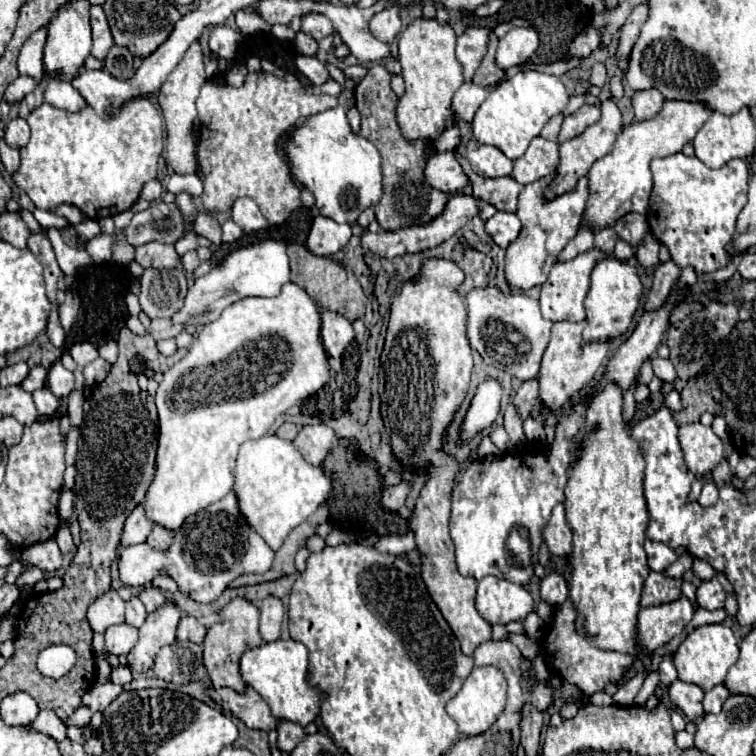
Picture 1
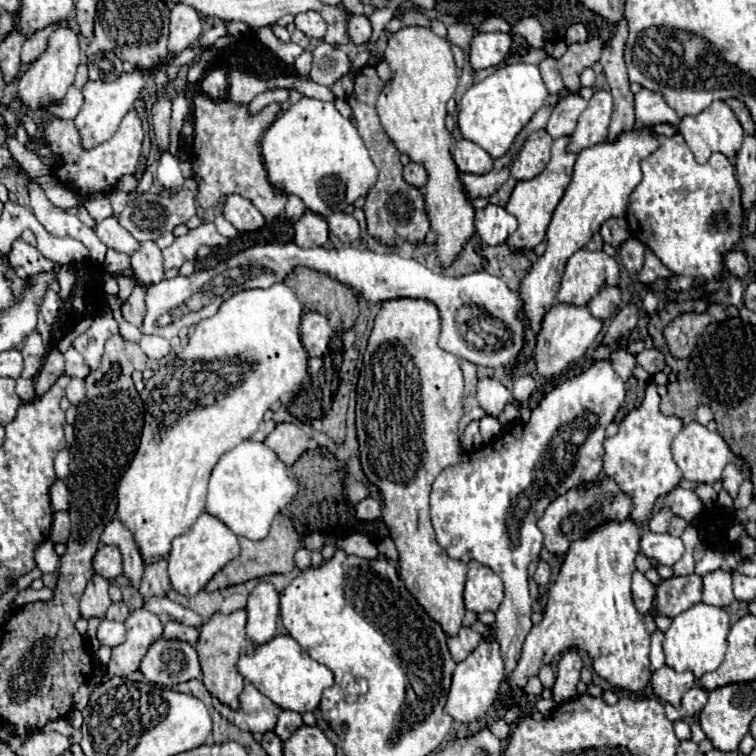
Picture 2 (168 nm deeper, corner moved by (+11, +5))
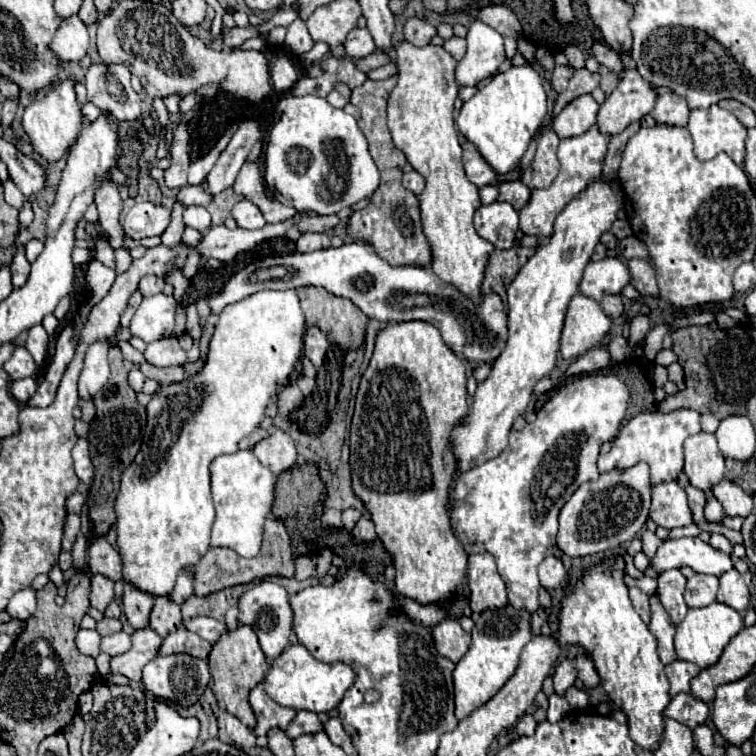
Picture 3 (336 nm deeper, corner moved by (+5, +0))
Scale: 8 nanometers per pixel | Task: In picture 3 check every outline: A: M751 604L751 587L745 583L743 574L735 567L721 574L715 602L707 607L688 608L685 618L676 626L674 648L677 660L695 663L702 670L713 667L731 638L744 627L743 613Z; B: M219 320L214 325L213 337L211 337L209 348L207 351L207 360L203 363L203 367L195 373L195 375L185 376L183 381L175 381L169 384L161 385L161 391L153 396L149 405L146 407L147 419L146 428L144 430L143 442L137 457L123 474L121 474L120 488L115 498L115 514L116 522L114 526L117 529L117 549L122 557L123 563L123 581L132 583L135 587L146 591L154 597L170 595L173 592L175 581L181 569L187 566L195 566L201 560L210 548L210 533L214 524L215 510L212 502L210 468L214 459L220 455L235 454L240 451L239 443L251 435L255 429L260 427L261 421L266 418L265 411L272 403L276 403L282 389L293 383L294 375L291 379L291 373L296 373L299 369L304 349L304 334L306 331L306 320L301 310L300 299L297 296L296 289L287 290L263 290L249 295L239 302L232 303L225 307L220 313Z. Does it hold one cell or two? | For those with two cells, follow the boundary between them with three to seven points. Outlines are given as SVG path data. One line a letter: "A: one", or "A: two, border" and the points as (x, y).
A: two, border (715, 600), (728, 604), (742, 613)
B: one

